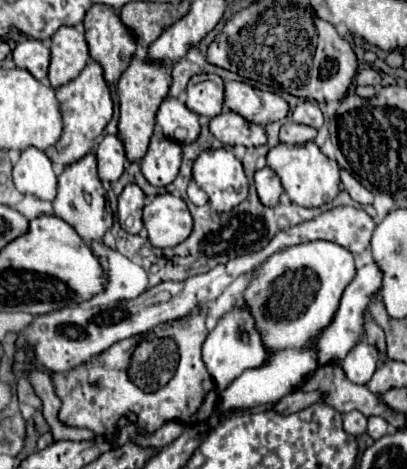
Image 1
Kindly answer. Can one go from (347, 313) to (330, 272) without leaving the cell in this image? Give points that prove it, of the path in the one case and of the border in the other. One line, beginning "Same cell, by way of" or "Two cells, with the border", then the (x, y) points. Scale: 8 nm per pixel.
Two cells, with the border (317, 339), (321, 334), (321, 329), (326, 329), (332, 323), (333, 317), (339, 308), (342, 294), (346, 286), (354, 279), (358, 266)

